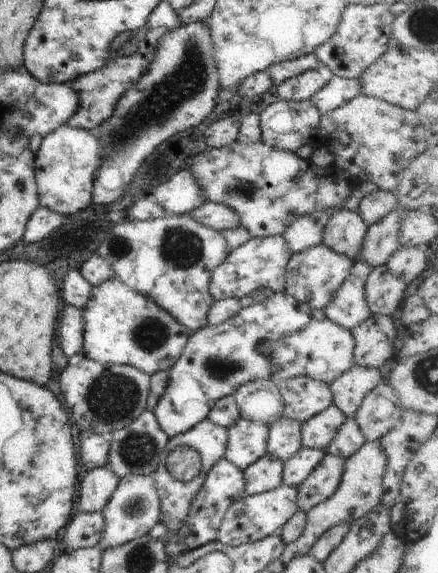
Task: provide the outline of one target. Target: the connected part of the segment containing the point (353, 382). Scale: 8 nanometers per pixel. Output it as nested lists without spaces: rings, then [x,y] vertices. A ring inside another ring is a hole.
[[[354,365],[329,385],[333,405],[348,418],[354,417],[365,396],[382,380],[379,369]]]

